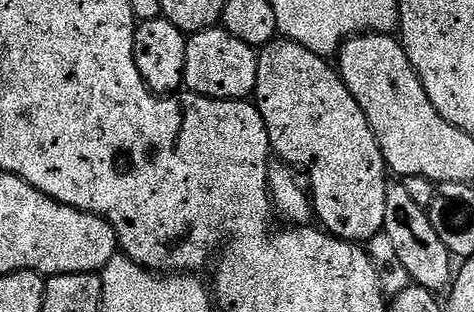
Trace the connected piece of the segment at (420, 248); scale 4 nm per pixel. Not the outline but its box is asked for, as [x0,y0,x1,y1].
[382,182,453,294]

